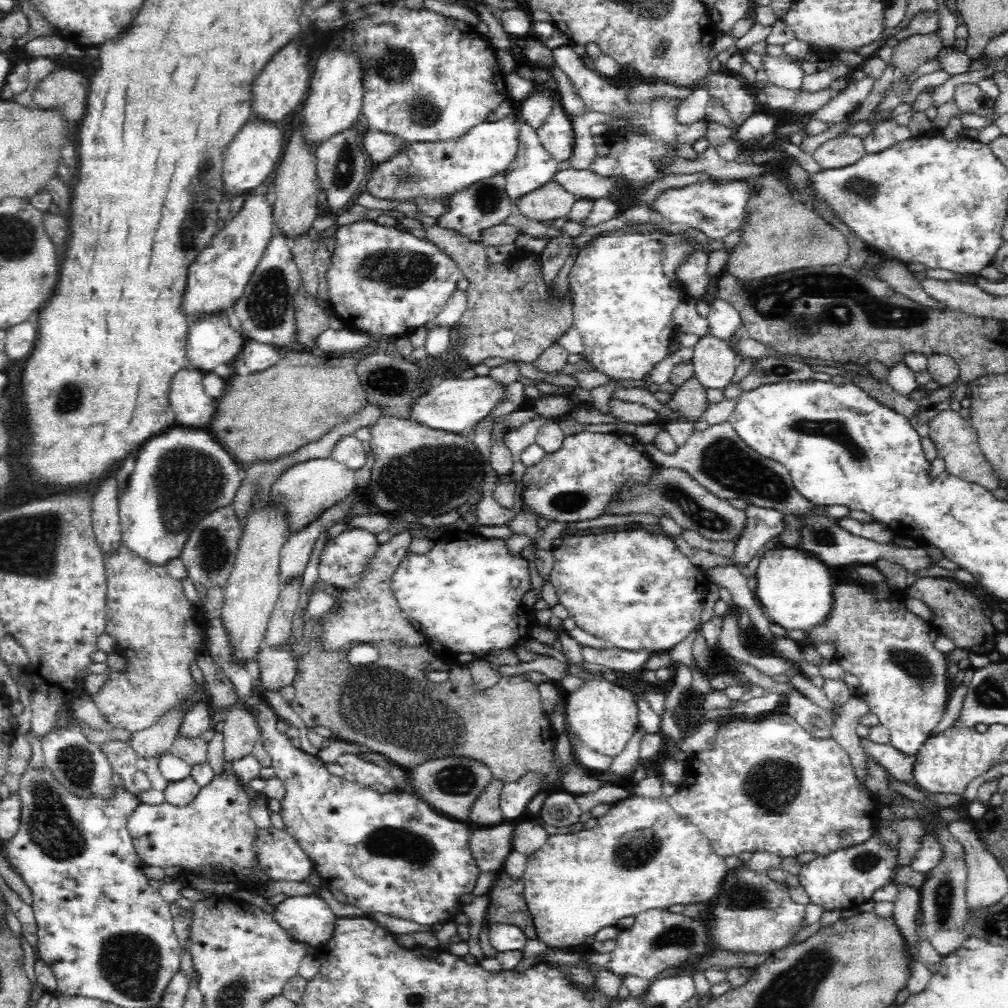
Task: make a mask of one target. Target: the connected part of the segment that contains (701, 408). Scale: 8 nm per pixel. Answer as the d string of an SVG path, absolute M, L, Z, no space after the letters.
M696 378L687 380L671 394L671 400L667 407L673 412L678 412L688 424L695 428L696 420L703 418L708 410L708 400L706 399L706 387L700 384Z

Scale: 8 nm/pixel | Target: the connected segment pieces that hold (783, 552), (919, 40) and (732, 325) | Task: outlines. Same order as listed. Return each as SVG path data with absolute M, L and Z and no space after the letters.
M772 548L760 556L756 573L757 602L768 611L774 623L786 630L812 630L829 618L834 608L834 580L828 566L796 548Z
M935 32L910 35L892 43L893 63L898 75L912 74L928 60L934 60L943 47Z
M715 299L708 314L708 337L728 341L741 328L740 313L728 302Z

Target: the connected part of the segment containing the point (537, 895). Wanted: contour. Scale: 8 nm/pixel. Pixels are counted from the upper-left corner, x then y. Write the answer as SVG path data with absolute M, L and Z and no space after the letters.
M634 794L630 795L630 798L624 798L624 800L620 800L620 802L616 802L616 804L611 806L612 808L602 818L598 818L596 826L592 826L590 829L584 828L576 832L576 834L551 835L544 846L540 847L534 854L527 856L526 868L521 880L521 883L524 885L524 898L526 899L529 912L533 916L534 925L536 925L537 939L544 942L547 947L568 950L569 948L585 944L588 936L594 936L602 928L616 927L618 922L622 918L626 918L626 916L638 917L640 914L652 910L667 910L673 905L687 907L694 904L694 902L710 901L717 895L719 884L729 869L725 860L712 851L708 839L700 833L698 827L678 815L670 807L666 797L646 798L646 796L636 796Z

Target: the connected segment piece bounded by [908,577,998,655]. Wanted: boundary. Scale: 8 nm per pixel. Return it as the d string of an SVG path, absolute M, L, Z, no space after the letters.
M921 578L908 590L916 599L926 603L930 608L934 620L930 621L940 635L948 636L956 648L964 648L974 654L990 654L996 650L996 637L998 630L992 625L991 618L984 616L984 605L972 592L964 589L963 584L945 578Z

